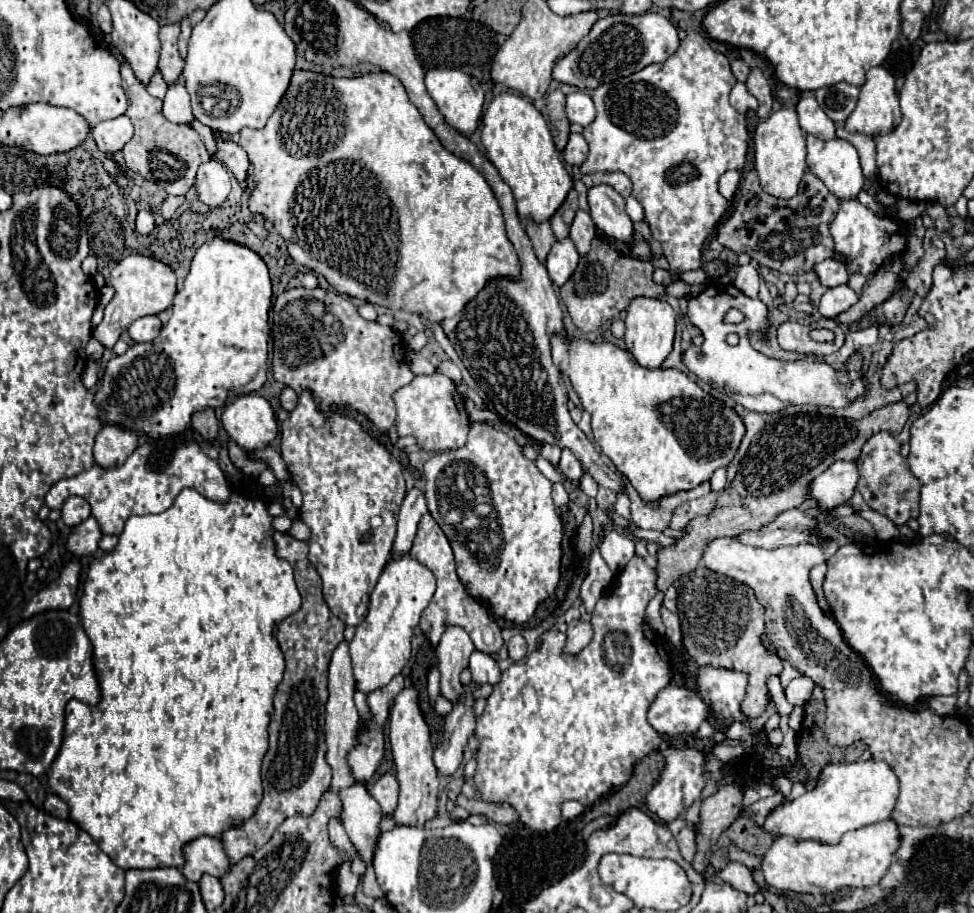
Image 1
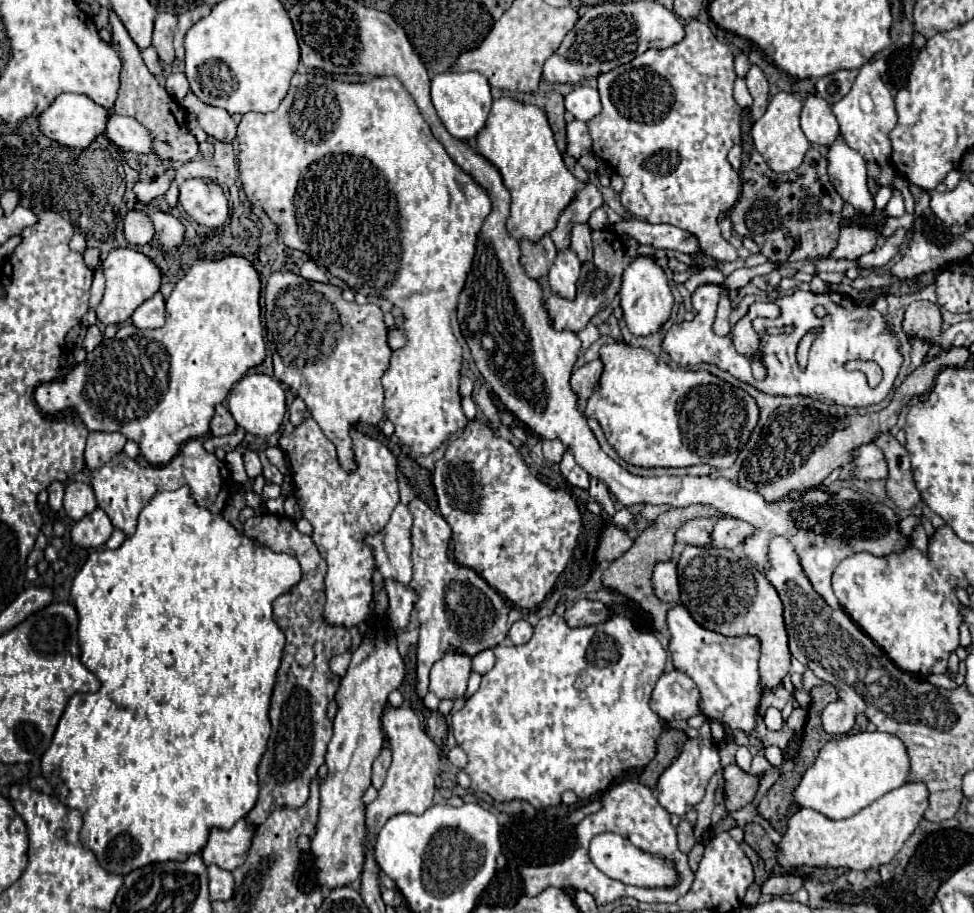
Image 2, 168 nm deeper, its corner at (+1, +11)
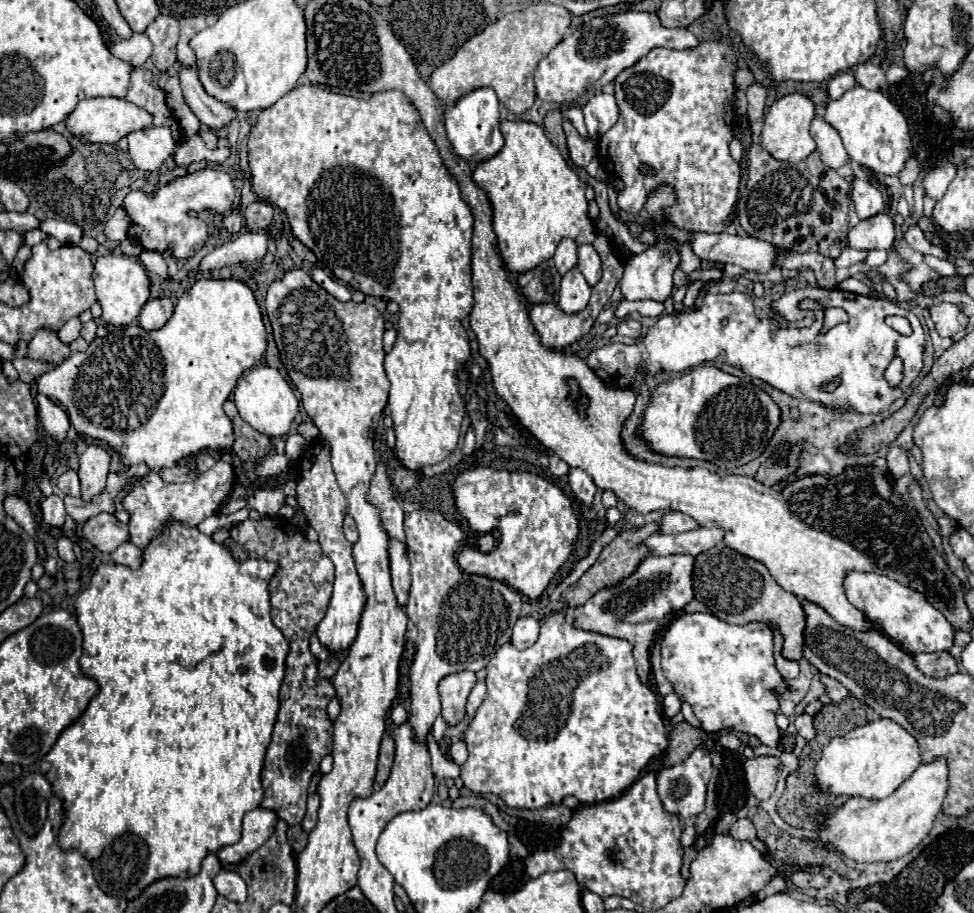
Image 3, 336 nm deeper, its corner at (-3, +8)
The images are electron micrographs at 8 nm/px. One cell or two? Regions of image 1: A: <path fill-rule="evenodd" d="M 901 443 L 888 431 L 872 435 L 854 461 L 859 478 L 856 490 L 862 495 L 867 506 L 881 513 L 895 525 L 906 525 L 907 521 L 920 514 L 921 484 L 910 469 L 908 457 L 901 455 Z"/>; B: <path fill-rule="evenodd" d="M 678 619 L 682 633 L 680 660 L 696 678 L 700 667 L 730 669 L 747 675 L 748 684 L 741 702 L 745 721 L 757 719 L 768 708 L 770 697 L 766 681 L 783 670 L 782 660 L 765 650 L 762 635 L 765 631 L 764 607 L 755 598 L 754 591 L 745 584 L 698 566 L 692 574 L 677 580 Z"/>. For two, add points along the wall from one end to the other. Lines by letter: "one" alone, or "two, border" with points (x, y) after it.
A: one
B: one

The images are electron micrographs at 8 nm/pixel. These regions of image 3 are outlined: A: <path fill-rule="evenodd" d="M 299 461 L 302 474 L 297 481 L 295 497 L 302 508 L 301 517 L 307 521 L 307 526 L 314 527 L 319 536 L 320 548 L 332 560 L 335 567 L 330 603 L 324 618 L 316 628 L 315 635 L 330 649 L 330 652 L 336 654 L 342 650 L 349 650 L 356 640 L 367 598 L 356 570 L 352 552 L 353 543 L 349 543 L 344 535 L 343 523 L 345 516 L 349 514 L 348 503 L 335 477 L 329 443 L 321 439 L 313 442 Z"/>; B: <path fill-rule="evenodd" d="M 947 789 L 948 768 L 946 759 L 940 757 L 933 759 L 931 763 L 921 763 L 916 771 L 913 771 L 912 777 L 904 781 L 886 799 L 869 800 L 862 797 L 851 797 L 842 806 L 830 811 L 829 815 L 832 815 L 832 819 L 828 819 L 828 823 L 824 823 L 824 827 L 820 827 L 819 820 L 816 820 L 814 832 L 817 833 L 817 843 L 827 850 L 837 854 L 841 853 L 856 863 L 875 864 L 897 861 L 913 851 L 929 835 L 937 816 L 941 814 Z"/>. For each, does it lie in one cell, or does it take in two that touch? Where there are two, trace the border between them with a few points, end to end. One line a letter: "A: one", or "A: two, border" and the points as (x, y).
A: one
B: one

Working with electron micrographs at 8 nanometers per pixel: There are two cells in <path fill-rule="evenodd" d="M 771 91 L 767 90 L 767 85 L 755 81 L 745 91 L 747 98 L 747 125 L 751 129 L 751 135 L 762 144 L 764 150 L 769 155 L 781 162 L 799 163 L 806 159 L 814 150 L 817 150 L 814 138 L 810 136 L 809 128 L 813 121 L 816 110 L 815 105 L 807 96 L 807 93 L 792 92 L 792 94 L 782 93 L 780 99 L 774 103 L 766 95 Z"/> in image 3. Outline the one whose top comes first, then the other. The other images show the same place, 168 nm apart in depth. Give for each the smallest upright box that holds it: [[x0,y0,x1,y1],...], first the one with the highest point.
[[745,81,771,139],[759,93,817,163]]

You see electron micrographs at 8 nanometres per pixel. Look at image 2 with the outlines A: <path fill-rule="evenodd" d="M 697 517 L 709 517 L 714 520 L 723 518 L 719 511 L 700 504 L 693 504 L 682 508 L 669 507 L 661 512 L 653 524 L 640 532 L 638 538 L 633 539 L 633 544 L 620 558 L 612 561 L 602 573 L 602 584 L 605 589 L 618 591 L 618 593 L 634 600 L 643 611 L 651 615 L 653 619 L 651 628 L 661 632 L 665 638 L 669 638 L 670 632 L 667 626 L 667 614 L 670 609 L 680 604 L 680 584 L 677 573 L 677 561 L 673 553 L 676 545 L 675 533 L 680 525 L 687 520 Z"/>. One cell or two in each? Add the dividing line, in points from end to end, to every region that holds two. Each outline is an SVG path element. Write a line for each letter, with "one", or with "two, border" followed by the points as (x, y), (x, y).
A: two, border (674, 558), (657, 561), (652, 566), (650, 581), (652, 592), (662, 601), (679, 603)

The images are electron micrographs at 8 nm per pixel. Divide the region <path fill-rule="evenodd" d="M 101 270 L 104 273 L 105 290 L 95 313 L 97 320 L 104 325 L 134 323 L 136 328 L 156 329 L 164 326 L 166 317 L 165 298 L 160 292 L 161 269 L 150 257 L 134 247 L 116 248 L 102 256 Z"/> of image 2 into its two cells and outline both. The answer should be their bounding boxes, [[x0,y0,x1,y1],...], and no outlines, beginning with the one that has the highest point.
[[95,246,163,326],[130,291,165,329]]

